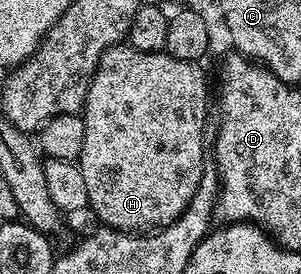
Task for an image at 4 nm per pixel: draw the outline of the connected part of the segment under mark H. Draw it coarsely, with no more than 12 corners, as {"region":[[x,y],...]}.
{"region":[[199,62],[96,66],[78,160],[103,226],[178,221],[206,170]]}

